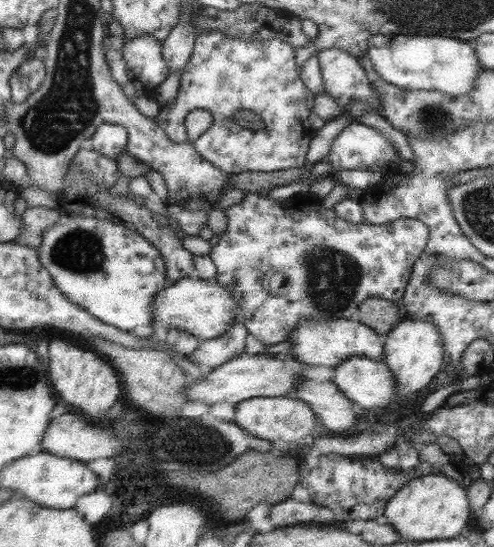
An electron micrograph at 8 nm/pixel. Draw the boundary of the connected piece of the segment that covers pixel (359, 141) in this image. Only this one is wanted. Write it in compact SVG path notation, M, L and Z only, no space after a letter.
M355 120L335 136L325 160L337 174L343 174L345 170L385 174L389 162L395 162L397 166L401 162L397 150L379 132Z

